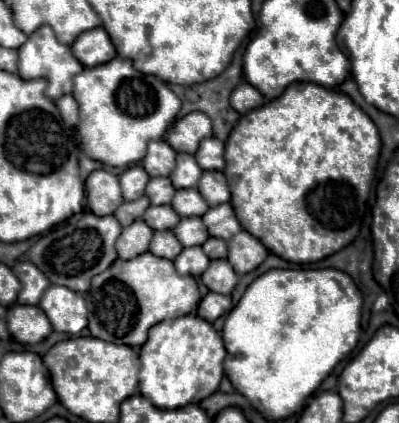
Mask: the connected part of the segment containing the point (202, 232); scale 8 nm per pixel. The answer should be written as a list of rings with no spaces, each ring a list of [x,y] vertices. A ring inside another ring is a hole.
[[[196,216],[182,218],[172,232],[180,240],[180,244],[184,244],[184,248],[202,246],[208,240],[208,230],[204,228],[202,218],[196,218]]]

